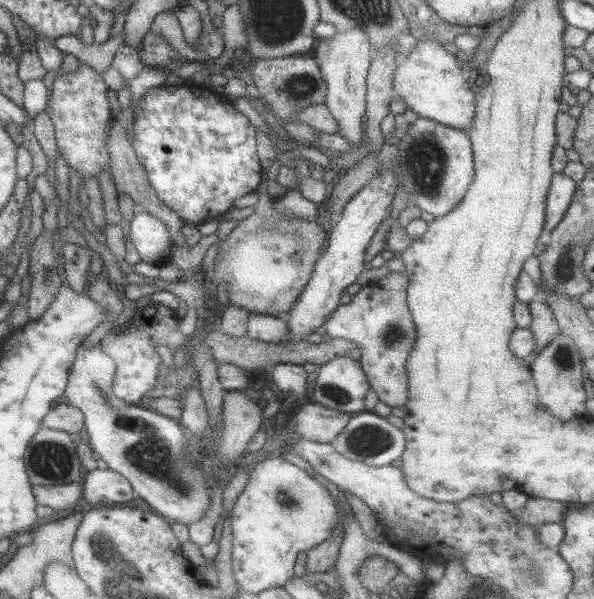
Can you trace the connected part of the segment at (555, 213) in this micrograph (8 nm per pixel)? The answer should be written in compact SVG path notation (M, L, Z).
M563 172L553 174L546 200L546 222L544 229L538 235L538 246L547 245L550 242L553 228L556 228L556 225L568 212L577 186L578 181L572 180L572 178L566 176Z

